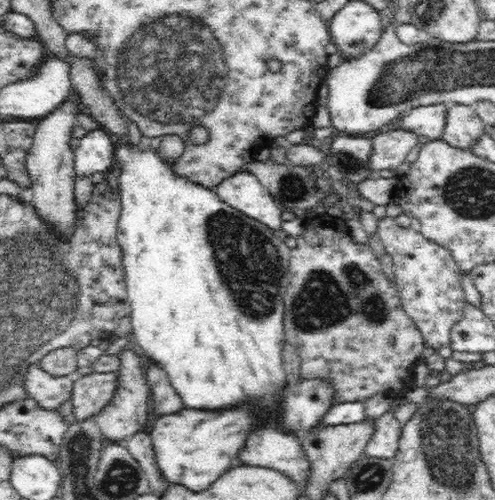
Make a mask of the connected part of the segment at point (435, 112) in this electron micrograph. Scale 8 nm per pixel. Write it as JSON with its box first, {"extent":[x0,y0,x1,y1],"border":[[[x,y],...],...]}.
{"extent":[397,105,446,140],"border":[[[427,105],[427,107],[410,109],[408,114],[399,119],[397,130],[409,132],[417,138],[439,140],[445,129],[446,109],[444,105]]]}

